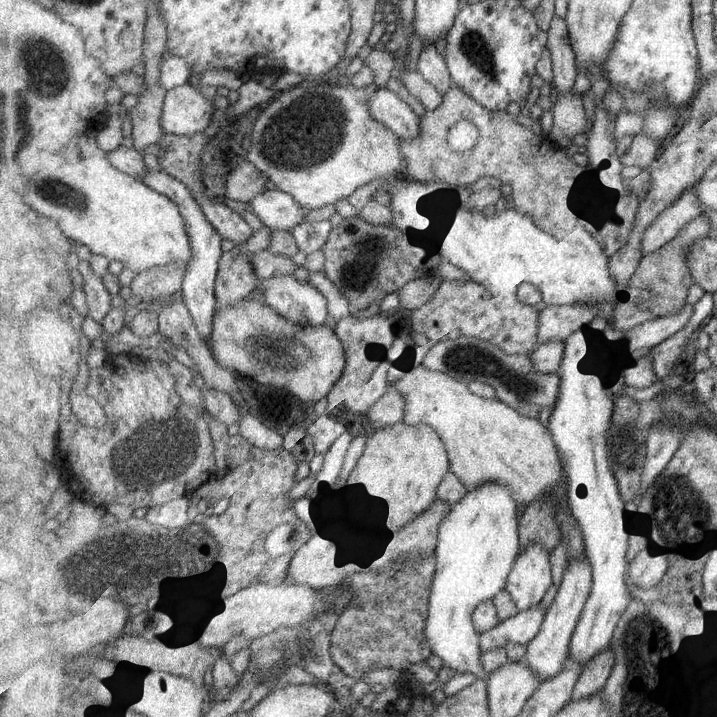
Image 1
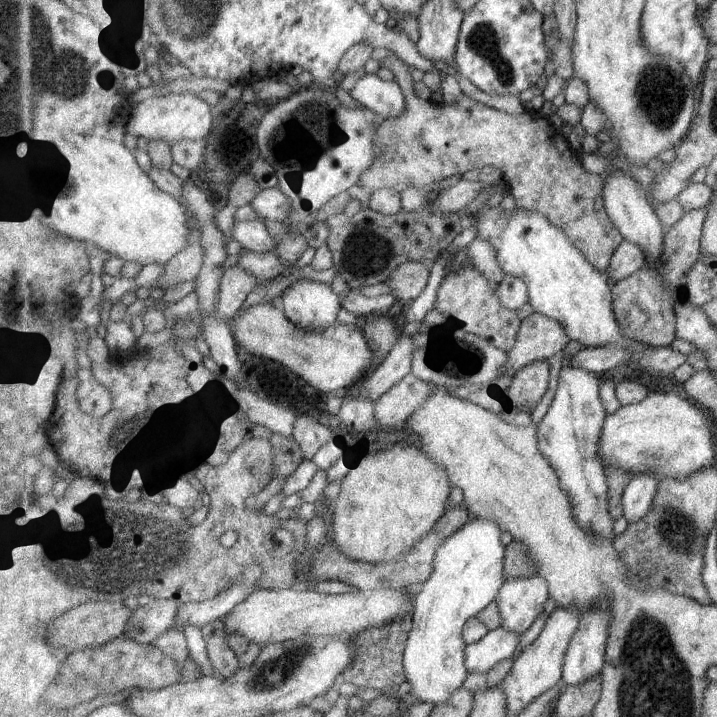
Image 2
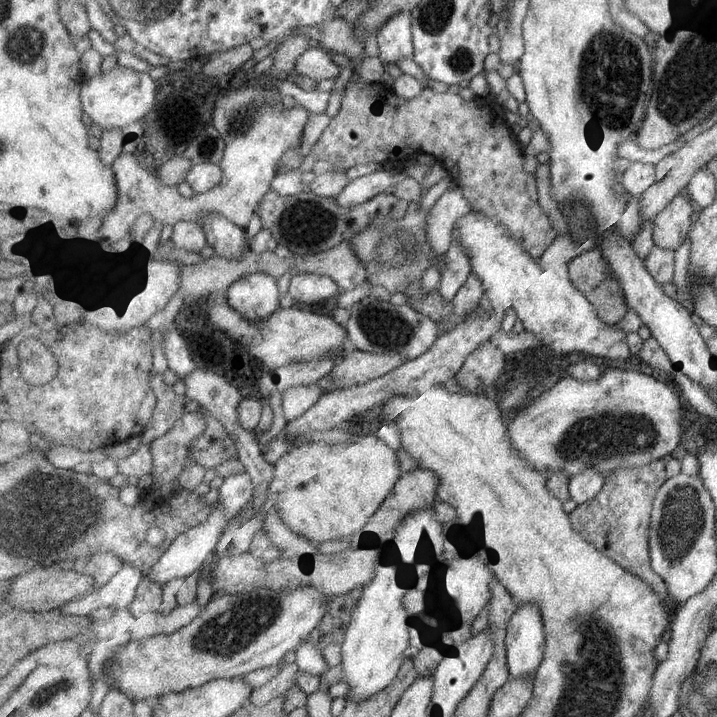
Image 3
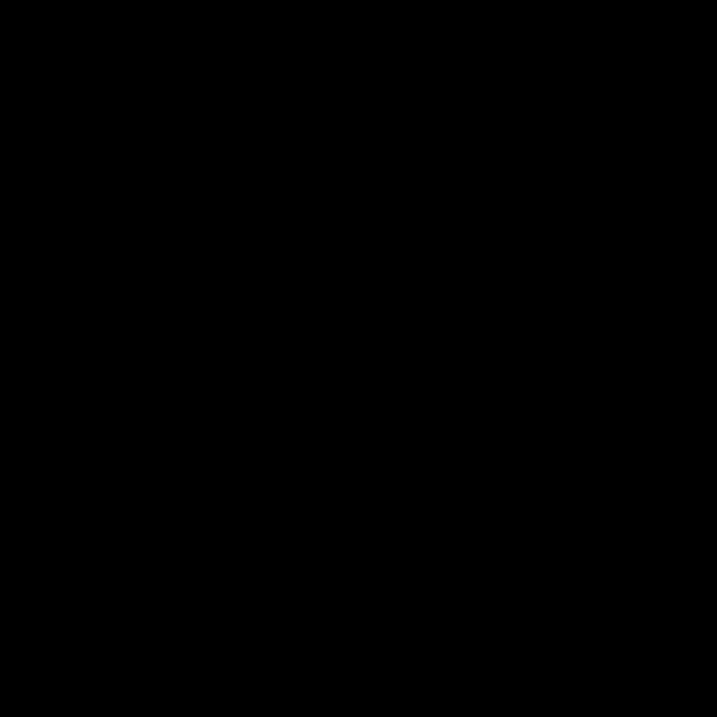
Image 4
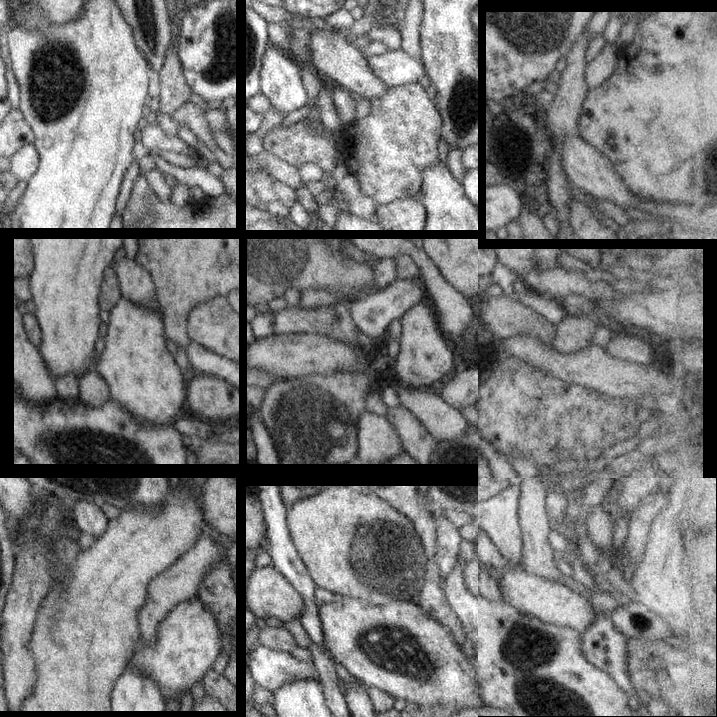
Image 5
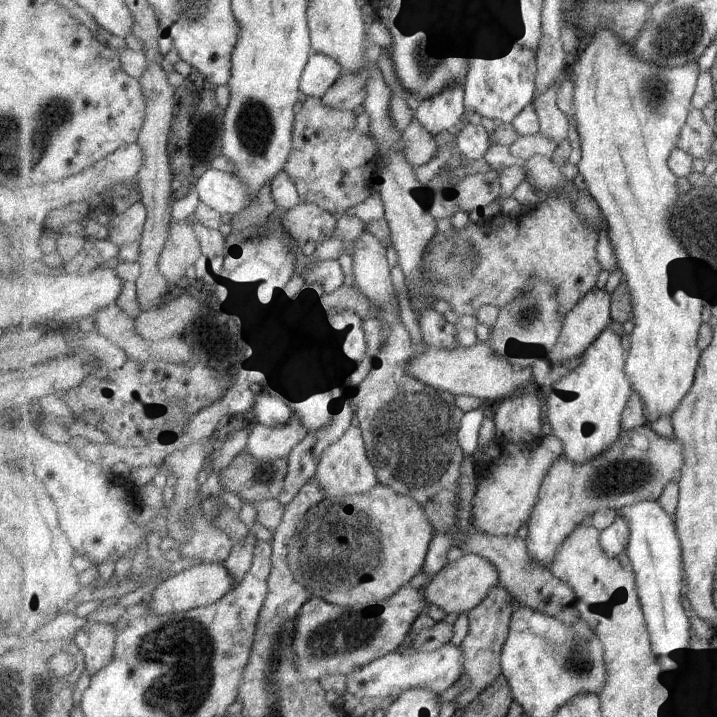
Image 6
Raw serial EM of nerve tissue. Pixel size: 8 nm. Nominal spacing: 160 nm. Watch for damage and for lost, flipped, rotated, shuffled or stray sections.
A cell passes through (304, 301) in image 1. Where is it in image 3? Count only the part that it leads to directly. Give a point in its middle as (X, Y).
(258, 296)

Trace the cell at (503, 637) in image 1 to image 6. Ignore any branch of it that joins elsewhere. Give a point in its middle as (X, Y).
(391, 676)

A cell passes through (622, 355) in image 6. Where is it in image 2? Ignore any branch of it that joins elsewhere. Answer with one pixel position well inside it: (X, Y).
(562, 284)

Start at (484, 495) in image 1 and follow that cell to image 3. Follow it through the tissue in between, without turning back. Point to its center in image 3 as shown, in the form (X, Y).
(376, 643)

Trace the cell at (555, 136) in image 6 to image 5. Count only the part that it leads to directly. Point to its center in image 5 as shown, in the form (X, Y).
(172, 91)

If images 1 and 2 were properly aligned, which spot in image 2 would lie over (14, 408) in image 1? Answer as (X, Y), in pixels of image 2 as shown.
(11, 396)

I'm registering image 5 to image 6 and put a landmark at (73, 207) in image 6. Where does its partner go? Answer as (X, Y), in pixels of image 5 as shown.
(651, 218)

